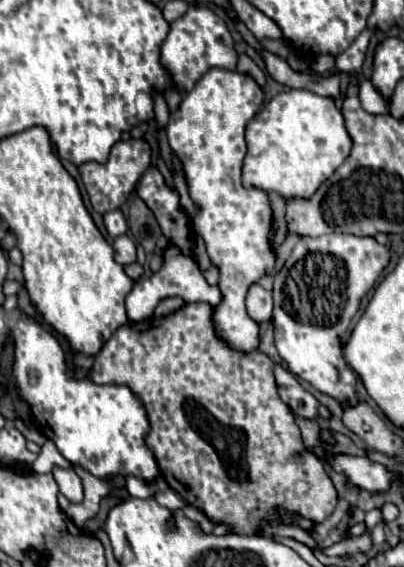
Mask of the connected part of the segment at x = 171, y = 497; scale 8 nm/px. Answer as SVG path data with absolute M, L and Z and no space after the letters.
M166 489L166 491L158 491L156 495L156 501L168 509L182 509L186 505L186 501L182 501L182 497L178 497L178 493L174 493L172 489Z

